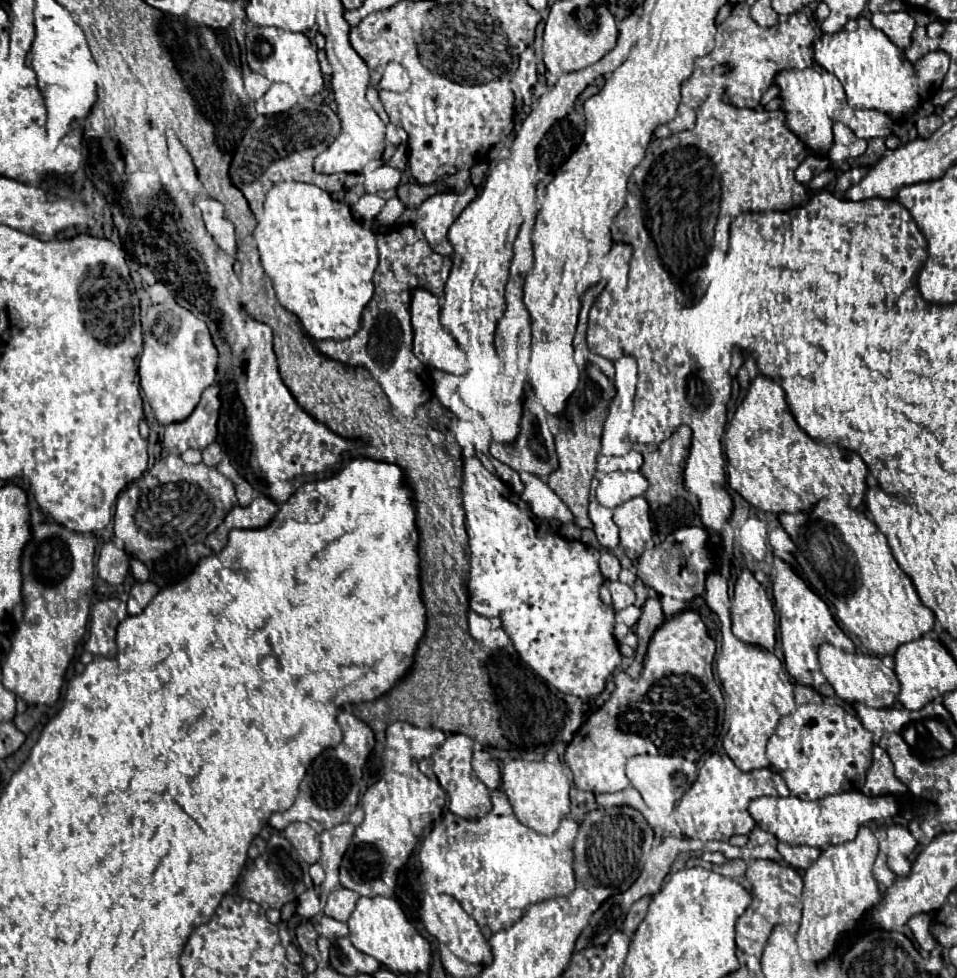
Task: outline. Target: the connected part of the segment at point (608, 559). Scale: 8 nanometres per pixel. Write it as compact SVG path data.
M602 551L598 563L600 563L600 573L602 573L602 577L604 577L606 581L616 581L616 579L618 579L620 563L618 563L618 559L616 559L612 553Z

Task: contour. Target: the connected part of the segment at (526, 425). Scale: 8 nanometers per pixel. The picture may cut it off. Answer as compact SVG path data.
M528 391L526 399L524 399L522 429L520 429L518 437L512 443L492 443L490 455L494 459L498 459L500 463L512 467L514 471L526 471L526 473L534 473L538 477L546 477L550 471L554 471L558 467L558 457L556 457L554 441L550 437L550 427L548 427L548 413L544 411L544 407L540 405L540 401L536 399L536 395L532 391Z

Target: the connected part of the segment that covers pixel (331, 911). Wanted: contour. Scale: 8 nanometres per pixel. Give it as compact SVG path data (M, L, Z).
M338 887L336 891L332 891L326 899L326 907L324 907L324 915L336 919L336 921L346 921L350 917L350 913L354 911L358 901L358 895L350 889Z

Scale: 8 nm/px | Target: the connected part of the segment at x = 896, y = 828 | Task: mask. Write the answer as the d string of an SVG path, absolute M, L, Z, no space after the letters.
M890 825L888 827L888 831L886 831L886 843L888 843L888 849L886 849L888 861L906 857L916 847L916 839L908 831L908 827L902 827L902 825Z

